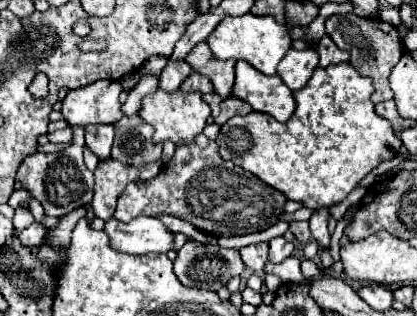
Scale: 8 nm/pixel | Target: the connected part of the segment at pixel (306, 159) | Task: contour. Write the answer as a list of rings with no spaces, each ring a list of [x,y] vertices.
[[[341,62],[327,68],[315,68],[305,88],[293,92],[297,108],[287,122],[281,124],[273,116],[261,112],[249,112],[247,116],[231,118],[219,130],[219,154],[225,160],[231,160],[237,166],[253,172],[265,184],[283,192],[287,200],[297,200],[313,210],[323,206],[329,208],[347,198],[347,194],[359,184],[363,176],[373,172],[381,162],[391,160],[401,148],[401,140],[395,136],[391,124],[375,114],[373,102],[369,100],[371,94],[371,80],[367,76],[361,76],[349,62]]]

